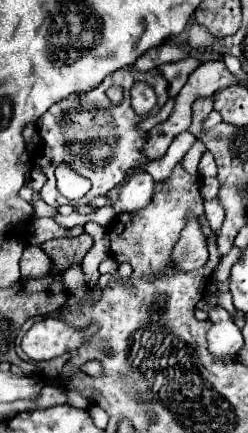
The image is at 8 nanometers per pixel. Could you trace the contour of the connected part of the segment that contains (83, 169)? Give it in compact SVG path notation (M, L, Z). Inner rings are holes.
M124 69L122 73L126 73L126 89L124 89L124 103L120 107L96 109L96 107L90 107L90 105L82 105L80 97L72 97L72 99L66 99L62 103L58 103L58 105L52 105L38 119L38 133L44 141L44 151L34 157L34 165L40 165L46 179L48 179L46 185L40 191L40 197L48 205L50 205L50 201L68 201L56 189L54 169L60 163L70 163L70 167L76 173L90 179L92 189L86 193L86 197L82 197L82 201L90 201L98 195L108 193L112 187L116 187L122 181L126 169L148 161L140 153L142 145L146 143L146 133L136 129L136 125L142 121L142 115L136 115L132 105L130 105L130 87L136 81L140 81L142 77L148 77L150 85L156 91L156 99L158 99L156 107L152 109L152 115L156 115L168 99L168 85L166 85L166 79L156 69L152 69L148 73L140 73L140 71L134 71L134 69Z

